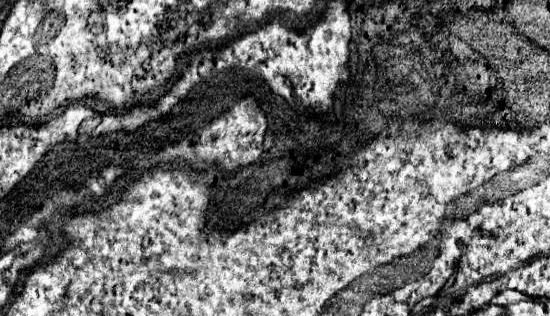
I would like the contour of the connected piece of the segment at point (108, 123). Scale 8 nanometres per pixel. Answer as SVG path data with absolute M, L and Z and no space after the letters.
M104 115L100 124L95 129L93 139L97 139L102 135L102 133L117 132L118 129L120 129L120 125L122 125L122 121L120 121L120 115Z

